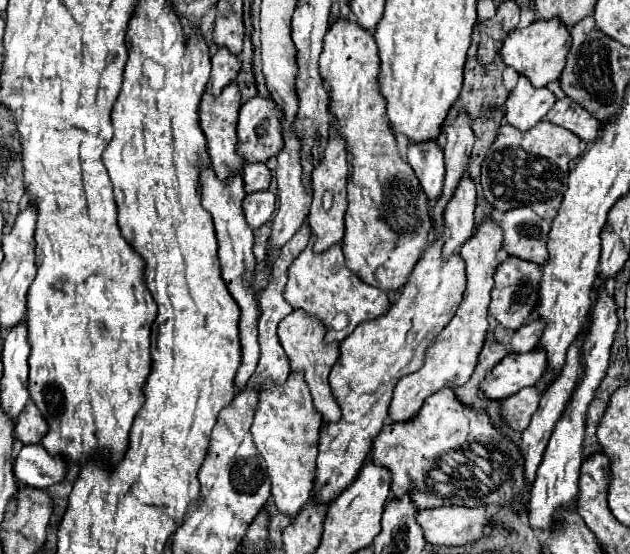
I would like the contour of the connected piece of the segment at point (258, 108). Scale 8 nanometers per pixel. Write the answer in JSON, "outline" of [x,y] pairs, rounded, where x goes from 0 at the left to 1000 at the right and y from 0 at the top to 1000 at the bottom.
{"outline":[[[405,173],[389,184],[379,199],[376,224],[376,278],[389,292],[424,292],[446,271],[446,227],[440,227],[440,206],[433,206],[433,191],[427,191],[427,177]]]}

